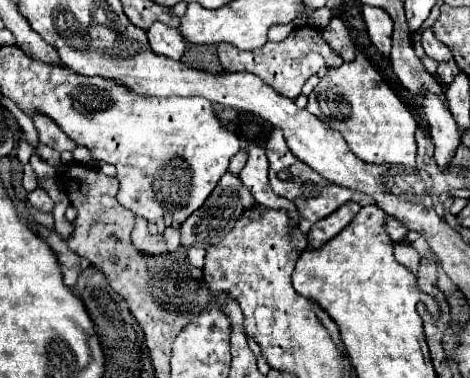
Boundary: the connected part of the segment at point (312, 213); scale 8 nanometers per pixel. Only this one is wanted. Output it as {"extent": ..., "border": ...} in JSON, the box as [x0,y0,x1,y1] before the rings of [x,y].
{"extent":[266,129,338,233],"border":[[[272,129],[268,133],[266,155],[268,155],[268,163],[270,163],[270,173],[268,173],[270,187],[278,197],[284,197],[296,205],[296,209],[300,213],[300,231],[302,233],[308,233],[316,221],[328,217],[334,209],[338,209],[338,185],[330,183],[322,175],[314,173],[306,163],[298,161],[290,153],[290,149],[282,137],[282,131]]]}

